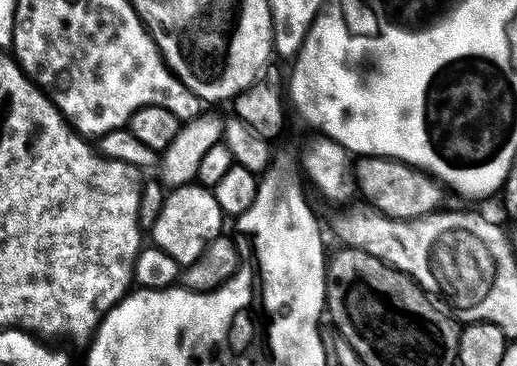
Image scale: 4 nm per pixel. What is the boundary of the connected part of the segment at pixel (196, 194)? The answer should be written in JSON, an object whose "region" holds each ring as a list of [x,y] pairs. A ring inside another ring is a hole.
{"region":[[[197,183],[184,185],[182,189],[172,190],[166,196],[165,206],[159,215],[159,223],[155,223],[151,230],[152,244],[167,251],[167,255],[171,255],[175,263],[184,267],[195,263],[195,259],[199,259],[199,255],[207,251],[209,244],[216,237],[222,236],[224,229],[221,228],[225,224],[227,224],[225,212],[219,207],[212,191]]]}

